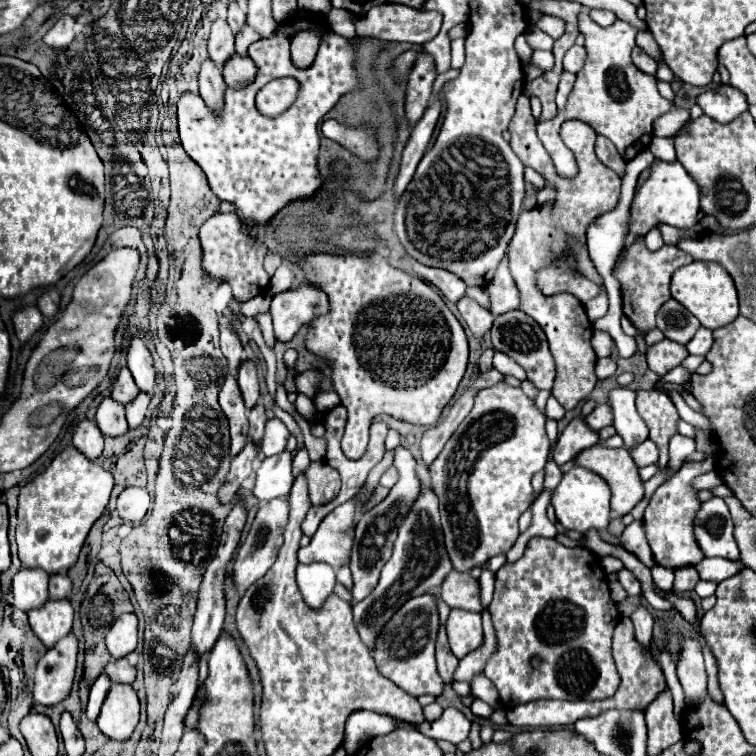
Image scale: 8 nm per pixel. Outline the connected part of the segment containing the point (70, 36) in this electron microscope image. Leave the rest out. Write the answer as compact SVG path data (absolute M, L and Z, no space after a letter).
M62 16L44 36L44 44L52 46L52 48L66 48L72 44L74 40L74 18L72 16Z

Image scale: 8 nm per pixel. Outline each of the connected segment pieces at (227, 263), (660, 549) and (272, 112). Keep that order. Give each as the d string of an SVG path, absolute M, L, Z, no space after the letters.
M236 212L214 214L210 220L206 220L200 228L200 244L204 250L204 258L202 258L204 270L212 278L230 282L236 300L246 302L252 296L266 292L270 284L270 276L264 274L262 262L268 248L262 240L248 236L248 232L244 232L244 226L240 224L240 216Z
M706 458L700 462L684 462L682 468L668 478L650 498L650 504L644 514L644 526L648 544L654 554L654 562L664 568L684 568L684 566L696 566L704 560L704 554L700 552L700 546L696 544L696 534L692 532L692 520L696 520L696 508L700 508L698 490L694 488L694 478L716 470L714 458Z
M280 78L270 81L256 96L256 108L262 116L276 118L296 100L300 85L294 78Z

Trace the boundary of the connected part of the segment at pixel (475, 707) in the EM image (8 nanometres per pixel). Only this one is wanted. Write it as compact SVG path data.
M470 694L470 696L472 696L472 704L470 704L472 714L476 714L476 716L480 716L480 718L488 718L488 716L494 712L486 702L482 702L482 700L476 698L474 694Z

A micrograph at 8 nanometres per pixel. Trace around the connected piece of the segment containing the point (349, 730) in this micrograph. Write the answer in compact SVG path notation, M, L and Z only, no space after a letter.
M352 712L352 716L348 716L346 720L346 730L344 730L344 748L346 752L356 752L358 750L358 742L362 738L362 734L372 734L380 736L386 734L388 730L394 730L394 722L388 716L376 714L376 712Z

